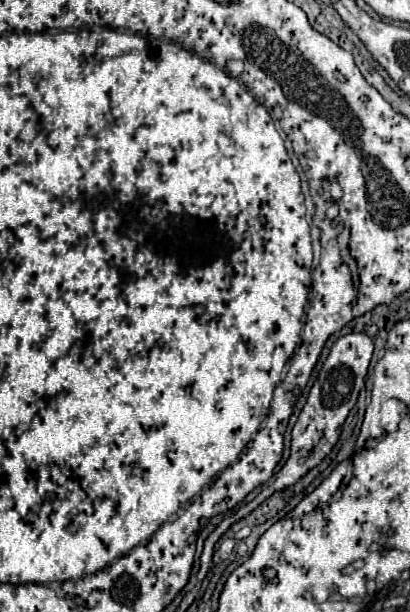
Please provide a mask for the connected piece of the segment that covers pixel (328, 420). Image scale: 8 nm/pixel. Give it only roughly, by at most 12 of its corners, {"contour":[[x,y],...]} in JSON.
{"contour":[[367,334],[333,344],[291,432],[291,456],[275,482],[205,540],[196,575],[215,542],[273,492],[293,486],[331,452],[365,386]]}

